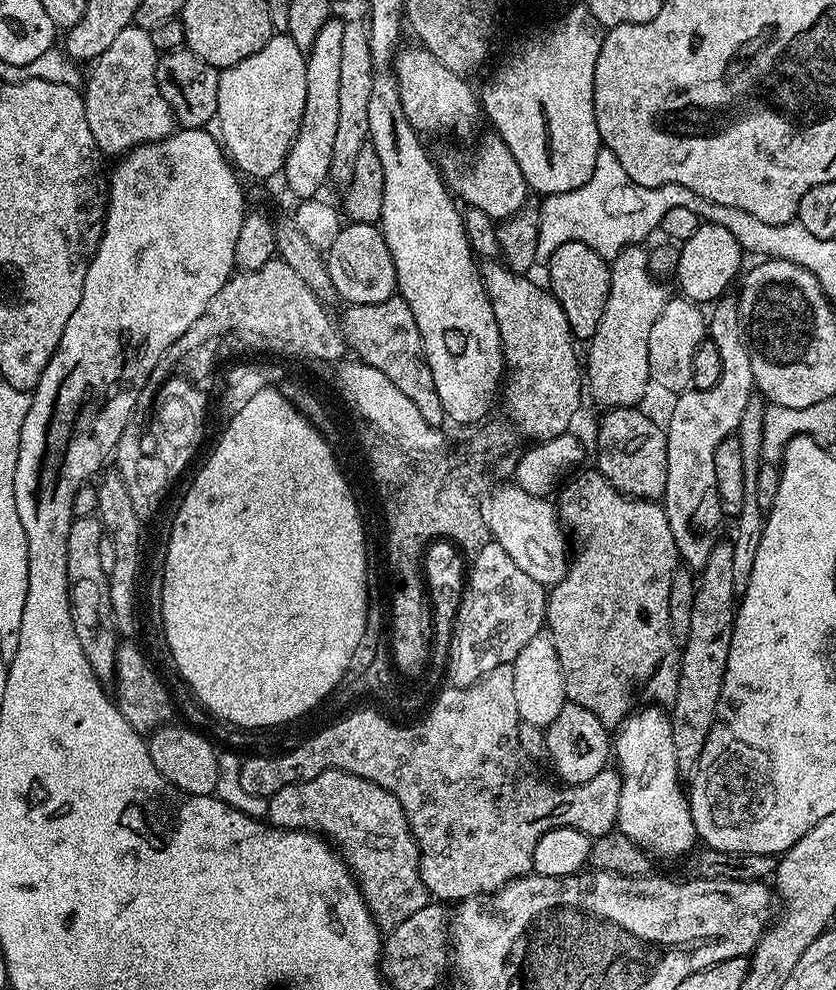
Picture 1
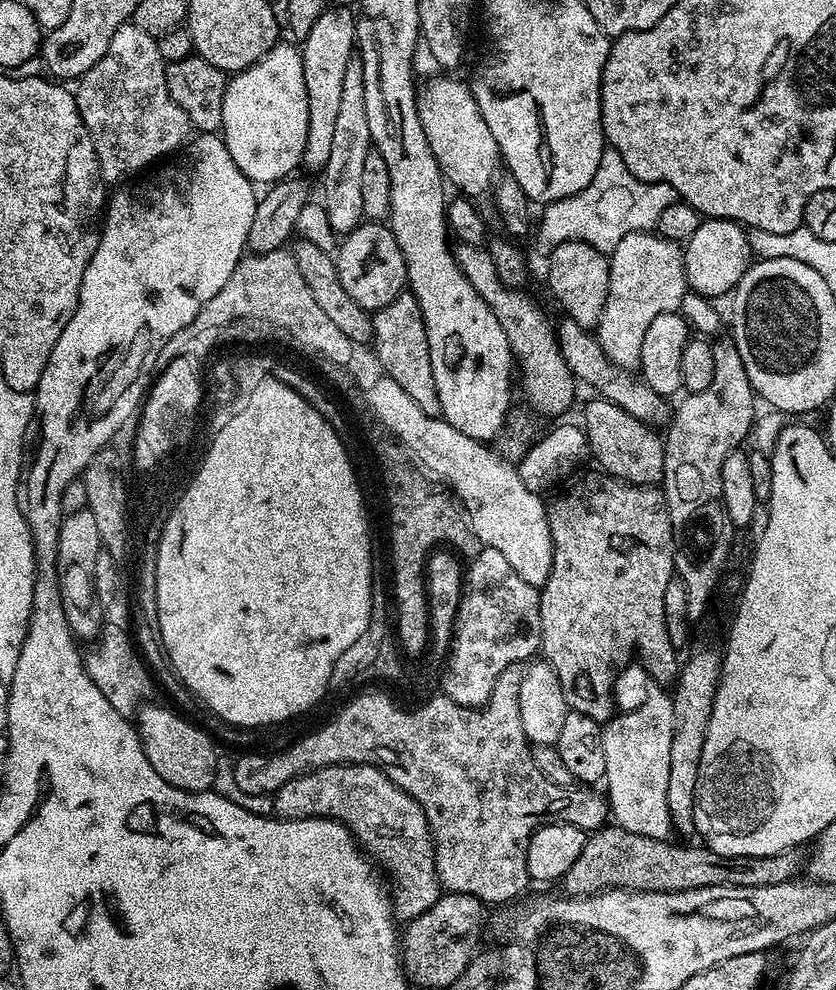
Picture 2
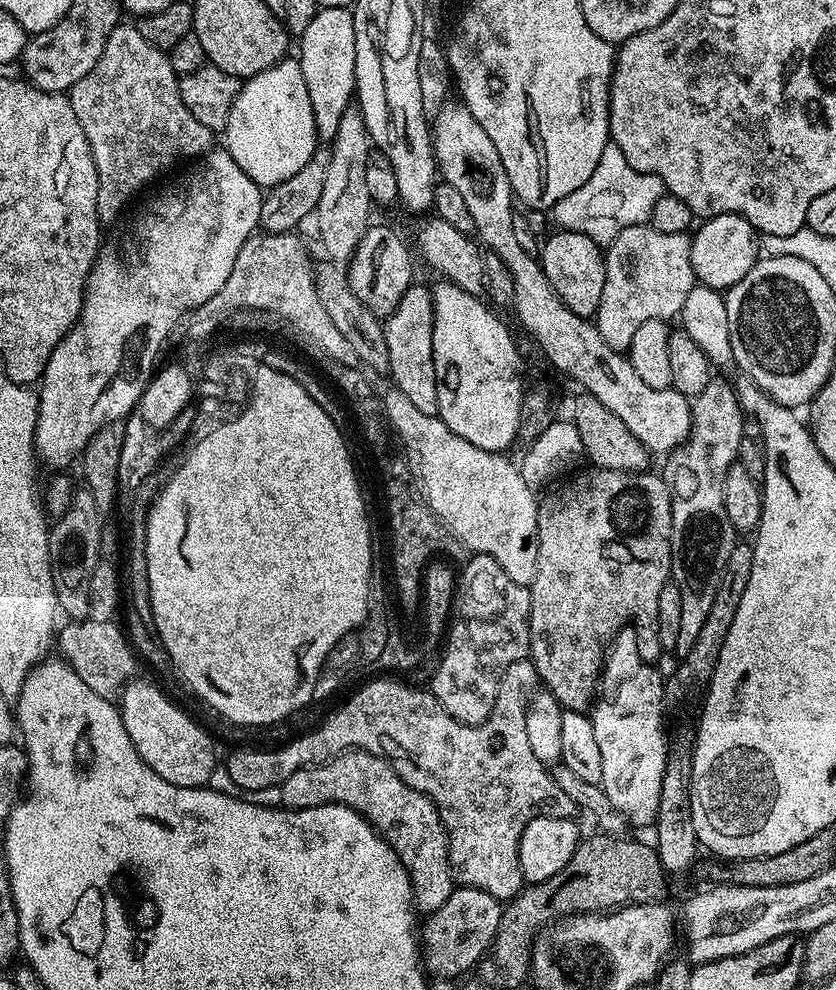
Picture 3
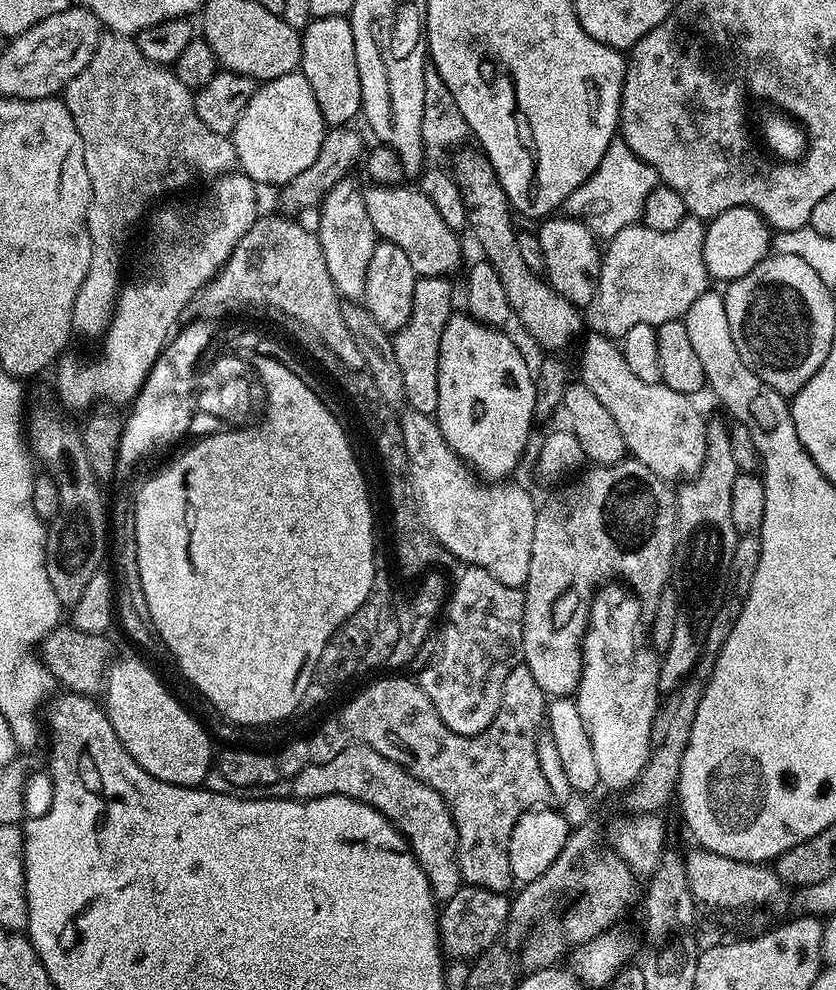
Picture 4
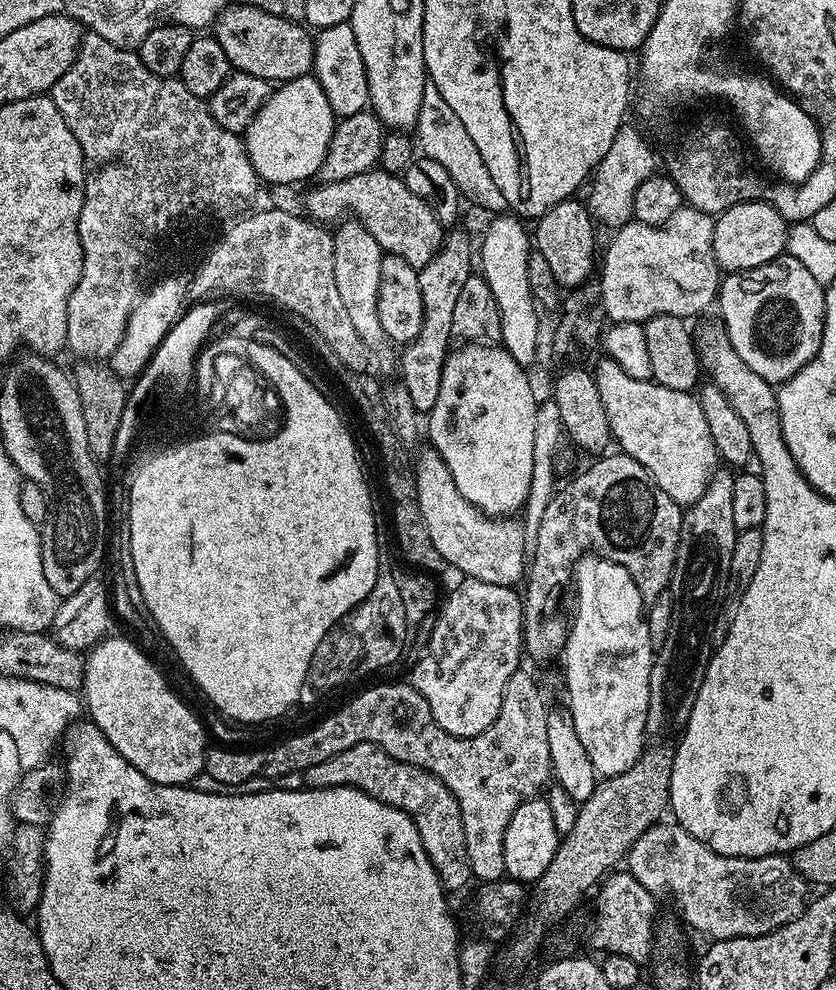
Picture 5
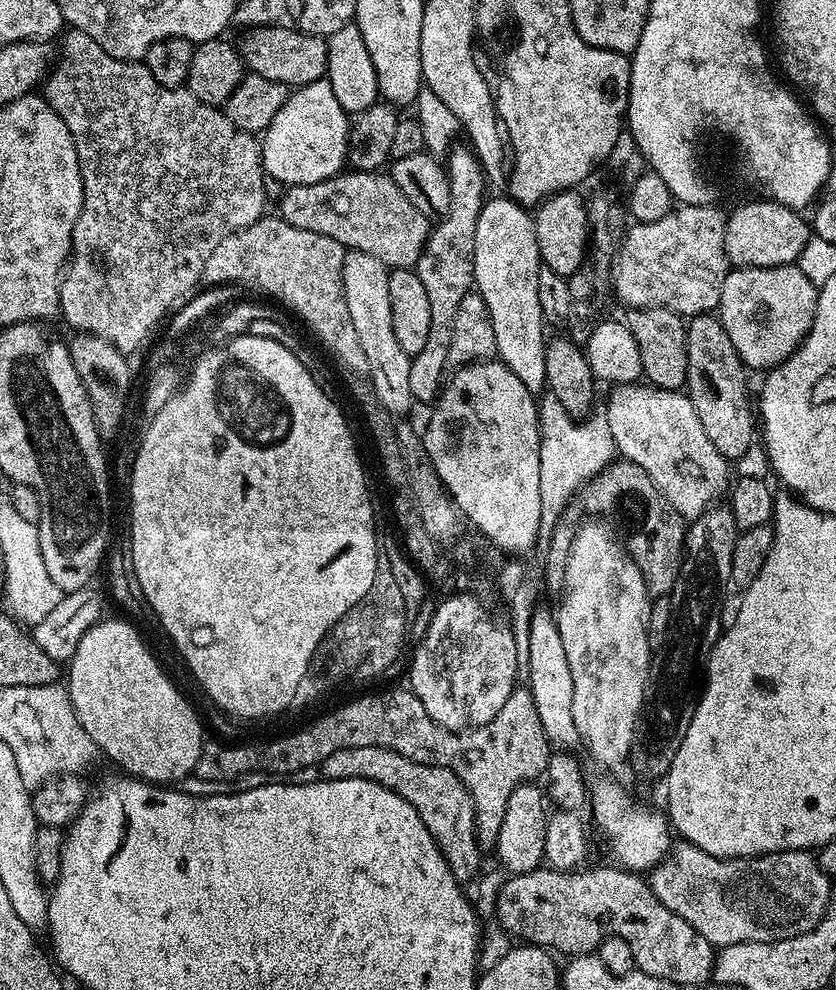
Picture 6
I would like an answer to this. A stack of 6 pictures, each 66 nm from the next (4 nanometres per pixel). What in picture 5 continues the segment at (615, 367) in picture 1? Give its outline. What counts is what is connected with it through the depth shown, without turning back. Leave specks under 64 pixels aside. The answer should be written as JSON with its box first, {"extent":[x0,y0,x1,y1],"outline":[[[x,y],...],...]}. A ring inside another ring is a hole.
{"extent":[598,206,722,324],"outline":[[[685,206],[662,226],[629,222],[615,229],[613,236],[616,237],[609,242],[605,252],[603,249],[602,263],[598,268],[600,305],[604,308],[605,317],[612,324],[643,324],[664,312],[685,314],[704,312],[711,304],[713,307],[718,300],[722,279],[722,269],[714,258],[715,225],[715,219],[709,213]]]}

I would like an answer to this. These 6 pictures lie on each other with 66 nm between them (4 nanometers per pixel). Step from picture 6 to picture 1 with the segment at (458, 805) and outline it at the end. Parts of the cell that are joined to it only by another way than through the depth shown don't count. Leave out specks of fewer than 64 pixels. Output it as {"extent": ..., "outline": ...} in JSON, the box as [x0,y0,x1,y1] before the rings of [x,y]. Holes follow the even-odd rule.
{"extent":[266,770,430,933],"outline":[[[328,770],[318,778],[282,786],[269,796],[266,820],[273,828],[315,834],[331,842],[340,859],[351,868],[377,928],[385,933],[402,926],[406,918],[430,903],[428,887],[420,877],[420,847],[398,798],[382,790],[382,786],[358,778],[358,774]]]}

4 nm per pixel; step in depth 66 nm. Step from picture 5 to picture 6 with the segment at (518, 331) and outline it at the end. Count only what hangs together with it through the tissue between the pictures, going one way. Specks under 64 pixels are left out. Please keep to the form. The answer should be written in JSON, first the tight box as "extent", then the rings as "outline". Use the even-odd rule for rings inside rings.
{"extent":[473,196,546,394],"outline":[[[505,196],[487,199],[474,236],[473,285],[482,294],[494,325],[497,357],[534,394],[546,386],[546,321],[538,302],[538,270],[542,266],[533,215]]]}

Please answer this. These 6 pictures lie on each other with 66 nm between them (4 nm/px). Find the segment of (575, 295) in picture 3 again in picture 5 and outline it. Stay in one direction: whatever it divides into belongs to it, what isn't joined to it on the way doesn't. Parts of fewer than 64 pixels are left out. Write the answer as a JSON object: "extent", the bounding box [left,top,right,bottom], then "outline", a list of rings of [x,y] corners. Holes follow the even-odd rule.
{"extent":[535,198,598,290],"outline":[[[569,198],[558,202],[535,221],[535,251],[540,252],[542,258],[546,258],[550,271],[564,290],[579,288],[589,283],[598,268],[598,248],[596,252],[596,232],[592,229],[594,227],[592,213],[578,201],[579,199]]]}

